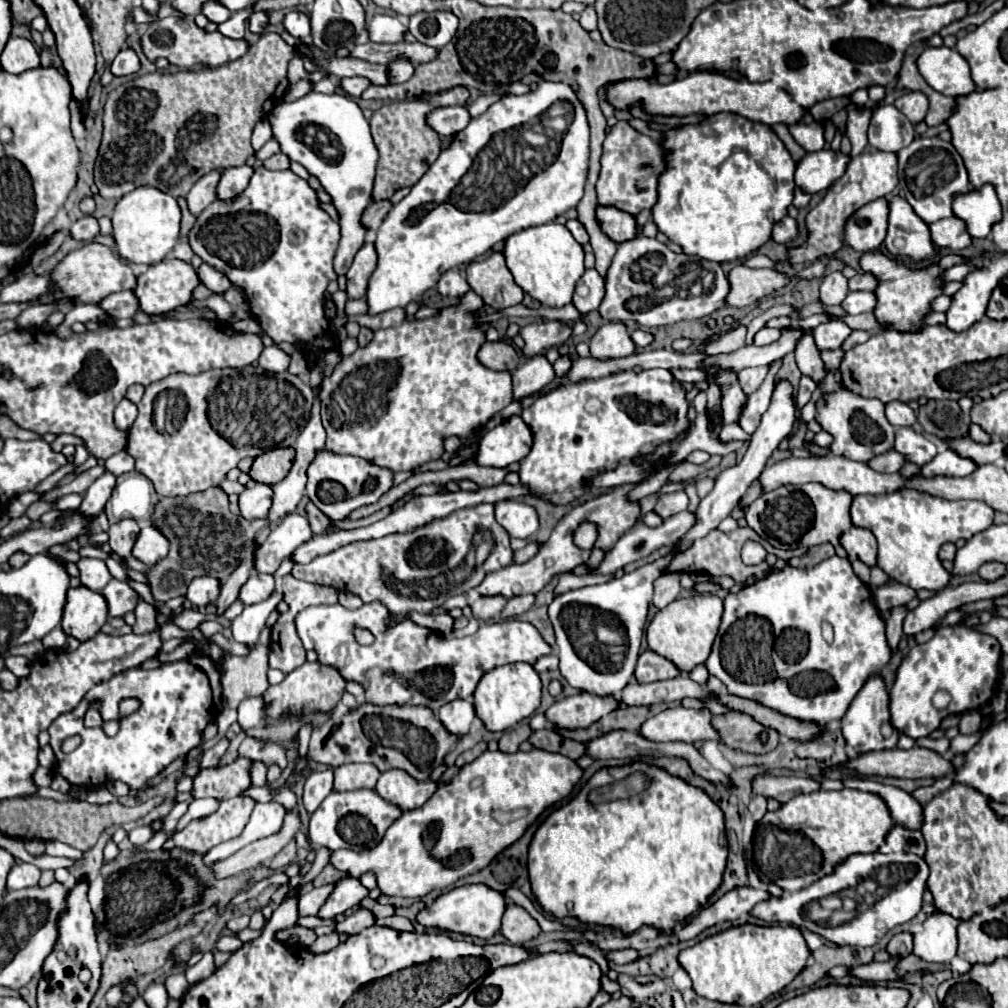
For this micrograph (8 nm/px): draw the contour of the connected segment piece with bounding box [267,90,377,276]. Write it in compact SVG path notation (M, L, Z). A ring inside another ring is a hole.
M309 92L307 96L293 100L293 102L281 102L273 108L273 112L267 116L273 138L279 142L281 152L289 156L289 160L299 162L309 174L317 176L321 186L331 194L335 208L341 216L341 240L335 254L335 274L343 276L349 270L349 264L353 262L353 256L363 246L367 230L361 226L361 214L371 202L371 190L375 180L375 166L377 166L377 148L373 144L369 122L365 120L361 108L351 100L349 96L341 94L319 94ZM317 132L325 132L331 136L329 140L335 140L341 148L341 160L327 160L319 146L317 146Z

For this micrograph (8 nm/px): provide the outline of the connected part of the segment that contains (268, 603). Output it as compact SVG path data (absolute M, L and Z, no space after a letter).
M273 592L265 602L253 604L253 606L245 606L245 610L233 620L233 640L241 642L249 648L249 652L255 648L261 630L265 628L265 622L269 618L269 614L277 608L277 604L283 600L281 592Z

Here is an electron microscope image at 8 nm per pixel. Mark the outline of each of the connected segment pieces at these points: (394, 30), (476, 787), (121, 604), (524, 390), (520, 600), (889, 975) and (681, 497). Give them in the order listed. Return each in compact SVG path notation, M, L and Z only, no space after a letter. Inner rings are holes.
M377 14L367 24L367 30L369 30L371 42L401 42L405 38L407 26L395 16Z
M533 748L529 752L515 752L515 754L505 754L505 752L483 752L477 760L471 764L465 764L459 768L459 772L443 786L437 788L437 792L421 806L409 812L403 812L385 832L379 844L373 848L365 848L361 852L353 850L335 850L331 856L331 864L345 872L347 876L359 878L365 872L373 872L377 878L377 886L381 894L385 896L403 896L403 898L423 898L425 894L433 890L443 890L457 880L477 874L483 868L491 864L491 860L503 852L507 846L517 842L525 830L553 804L565 800L575 784L581 780L583 768L577 766L575 760L563 756L563 754L553 754L545 752L539 748ZM433 822L439 822L441 832L439 838L433 842L433 848L429 842L425 842L425 832Z
M115 578L103 588L103 596L109 604L109 616L125 616L135 610L139 600L139 594L127 582L119 582Z
M541 354L525 360L519 370L513 374L513 394L515 398L529 396L537 390L541 390L545 384L549 384L555 378L553 364Z
M535 594L513 596L513 598L507 602L507 606L503 608L501 618L503 618L503 620L507 620L507 618L515 618L515 616L519 616L519 614L527 612L527 610L533 606L533 602L535 602Z
M891 958L889 962L869 962L869 964L861 964L861 966L853 966L849 968L851 976L857 976L863 982L891 982L891 980L899 980L901 976L895 970L897 960Z
M683 490L671 492L671 494L661 494L657 504L653 506L653 512L659 514L661 518L669 518L673 514L687 510L687 504L689 504L689 500L687 500L687 494Z

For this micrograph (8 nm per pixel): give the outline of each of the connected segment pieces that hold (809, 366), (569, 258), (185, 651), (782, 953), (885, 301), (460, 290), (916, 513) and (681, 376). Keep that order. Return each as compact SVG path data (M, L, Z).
M787 326L789 330L801 330L801 338L797 340L795 344L795 360L797 360L797 366L803 374L811 376L815 382L821 382L827 374L825 370L825 364L823 360L819 358L819 350L815 346L815 340L813 340L813 334L809 330L803 330L799 326Z
M543 224L543 226L533 226L527 230L521 230L513 236L507 238L505 242L505 260L507 268L511 270L515 284L535 298L537 302L549 306L549 308L561 308L571 304L573 288L577 280L583 276L585 266L583 266L583 248L573 240L571 232L561 226L561 224Z
M183 644L183 646L179 646L173 654L159 654L159 660L161 660L161 662L177 662L177 660L185 660L185 658L191 656L193 648L195 648L193 644Z
M743 924L685 948L679 954L679 962L691 976L693 990L699 996L725 1004L751 1006L783 990L805 968L809 956L811 950L795 926Z
M881 250L865 252L859 258L859 266L863 272L875 276L877 288L873 294L877 296L877 304L873 308L873 314L877 322L883 326L883 330L893 330L893 332L919 332L925 324L923 320L931 314L931 302L943 294L943 272L955 264L965 264L969 258L959 256L959 254L947 254L939 256L935 262L929 262L923 268L909 268L897 258L889 258Z
M447 270L437 284L437 290L443 296L451 296L451 298L461 298L465 296L465 292L469 292L469 284L467 280L457 272L457 270Z
M903 488L891 494L879 496L855 496L851 504L851 520L859 528L867 528L879 542L877 566L887 572L899 584L913 590L943 590L951 574L939 560L939 548L945 542L957 542L959 538L969 540L973 534L993 524L993 508L977 500L945 500L913 488Z
M699 368L697 370L673 370L673 374L681 382L703 382L709 378L707 374L703 376L703 370L699 370Z

